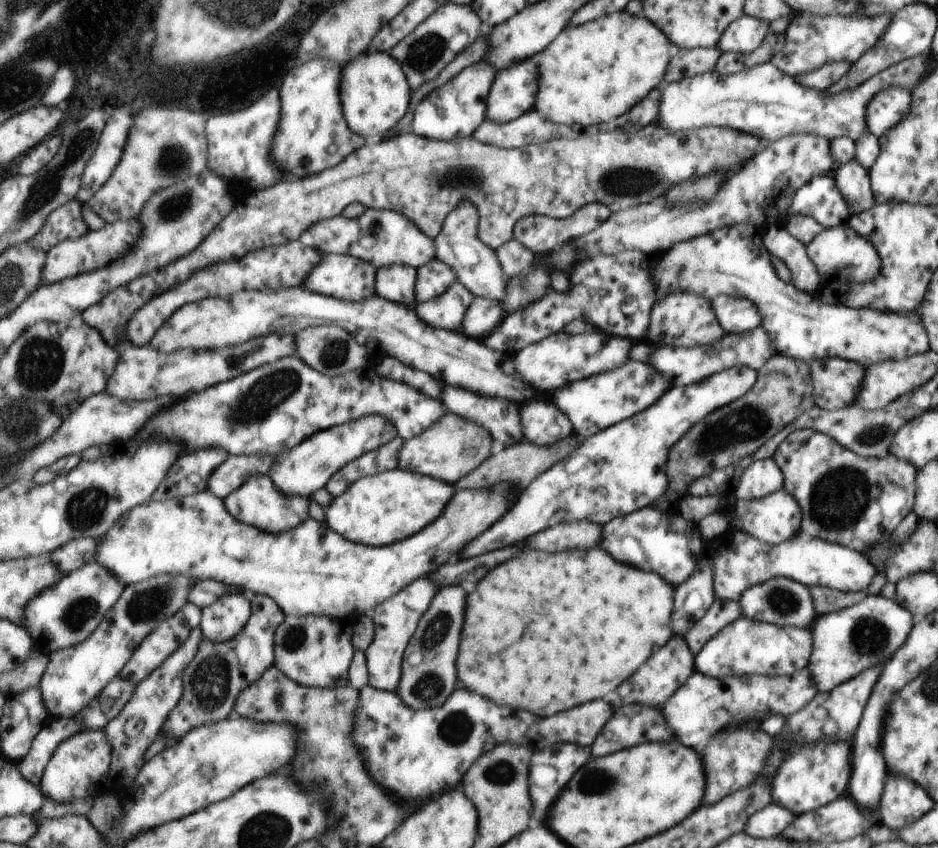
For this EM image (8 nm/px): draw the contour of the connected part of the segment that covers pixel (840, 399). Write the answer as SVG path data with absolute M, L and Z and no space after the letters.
M839 357L811 361L809 370L815 390L815 406L826 411L836 411L853 404L864 381L864 367Z

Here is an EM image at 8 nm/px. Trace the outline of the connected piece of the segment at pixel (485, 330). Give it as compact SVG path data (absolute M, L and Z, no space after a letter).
M474 297L467 314L464 315L462 332L472 339L481 341L501 324L504 317L505 312L497 301L485 297Z

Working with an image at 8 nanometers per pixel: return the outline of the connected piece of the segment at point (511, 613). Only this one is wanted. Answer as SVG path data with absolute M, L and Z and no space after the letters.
M523 550L519 556L509 558L507 562L493 568L483 580L477 582L473 596L467 596L467 614L463 616L463 642L459 642L459 682L487 698L493 700L497 706L509 706L515 710L527 710L535 716L551 716L557 712L563 712L567 708L573 708L577 704L603 698L607 692L615 690L623 680L627 680L651 654L655 648L661 648L671 636L671 630L667 628L669 616L671 616L671 586L665 584L665 580L652 571L641 572L637 568L613 562L611 556L603 550L567 550L559 554L545 554L535 550Z

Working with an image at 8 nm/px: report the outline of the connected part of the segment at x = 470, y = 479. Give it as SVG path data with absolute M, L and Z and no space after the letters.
M575 436L571 438L563 438L563 442L555 442L555 446L535 446L531 442L519 442L519 446L513 448L505 448L499 450L495 454L495 458L487 458L477 469L471 473L461 477L453 483L455 490L469 488L489 488L495 482L521 482L521 488L525 488L537 474L545 472L547 468L551 468L555 462L563 460L567 454L571 454L575 448L579 446L579 442L575 440Z

